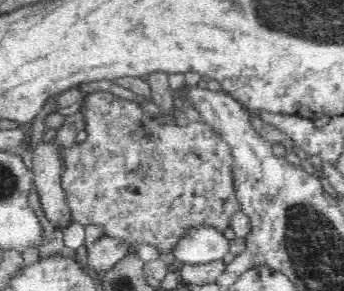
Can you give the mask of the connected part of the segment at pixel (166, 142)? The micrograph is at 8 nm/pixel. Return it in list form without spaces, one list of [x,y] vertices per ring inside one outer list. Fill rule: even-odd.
[[[93,91],[81,96],[79,102],[81,104],[80,108],[87,119],[85,131],[88,136],[85,142],[74,145],[64,153],[66,170],[62,178],[63,191],[66,192],[67,203],[71,204],[73,222],[83,226],[101,226],[107,236],[121,238],[133,246],[146,243],[157,248],[160,253],[172,253],[173,248],[177,246],[177,242],[187,234],[189,228],[209,225],[224,232],[226,228],[230,227],[230,219],[236,213],[241,212],[239,202],[236,202],[237,198],[233,183],[232,167],[234,161],[230,147],[219,137],[219,134],[213,130],[210,124],[199,121],[197,124],[185,127],[177,125],[173,120],[164,120],[162,124],[159,124],[155,121],[156,117],[147,115],[135,101],[119,97],[110,91]]]

